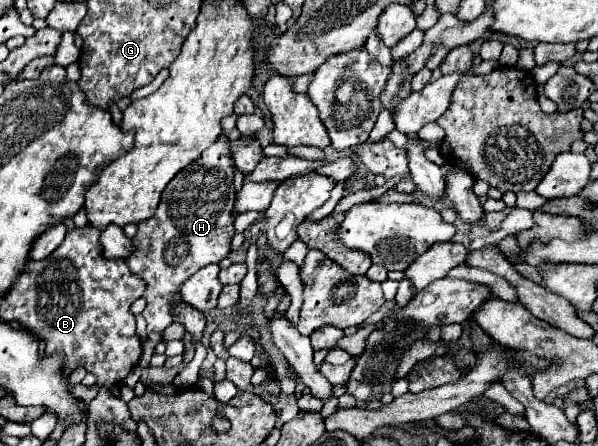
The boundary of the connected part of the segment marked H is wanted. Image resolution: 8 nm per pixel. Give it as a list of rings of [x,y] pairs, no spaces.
[[[215,142],[201,154],[201,158],[197,162],[191,162],[189,166],[185,166],[165,186],[155,216],[149,218],[149,222],[137,224],[139,232],[133,238],[133,242],[137,244],[137,250],[133,252],[133,256],[127,258],[127,264],[133,270],[133,274],[137,274],[139,278],[143,278],[147,282],[147,290],[143,296],[147,300],[147,306],[143,310],[143,316],[147,320],[147,340],[143,342],[143,356],[141,356],[139,368],[149,366],[153,350],[161,342],[161,332],[173,322],[171,300],[181,302],[181,298],[179,298],[181,282],[185,278],[189,278],[191,272],[197,272],[199,268],[205,268],[207,264],[217,264],[219,260],[227,258],[231,252],[231,240],[235,234],[233,208],[235,208],[235,198],[237,198],[235,188],[233,188],[233,178],[235,178],[235,160],[231,154],[231,142]]]

